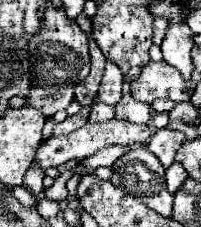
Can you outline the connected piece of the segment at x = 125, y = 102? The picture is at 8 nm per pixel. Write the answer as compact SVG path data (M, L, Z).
M125 79L123 84L123 96L117 103L117 117L123 117L121 121L129 121L129 123L147 123L151 119L151 105L139 103L131 97L129 79Z

